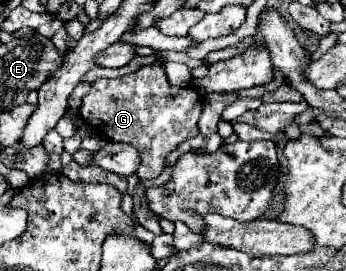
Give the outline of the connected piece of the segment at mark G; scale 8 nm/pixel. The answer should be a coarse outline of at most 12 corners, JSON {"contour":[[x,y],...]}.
{"contour":[[162,62],[96,80],[80,116],[138,150],[140,180],[198,134],[202,96]]}

